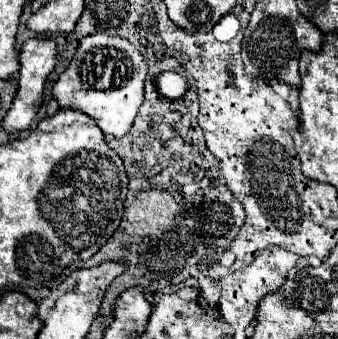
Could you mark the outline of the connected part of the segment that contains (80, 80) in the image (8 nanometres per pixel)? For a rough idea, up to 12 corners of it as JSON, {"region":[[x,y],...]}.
{"region":[[123,37],[81,39],[53,85],[61,109],[123,137],[147,63]]}

